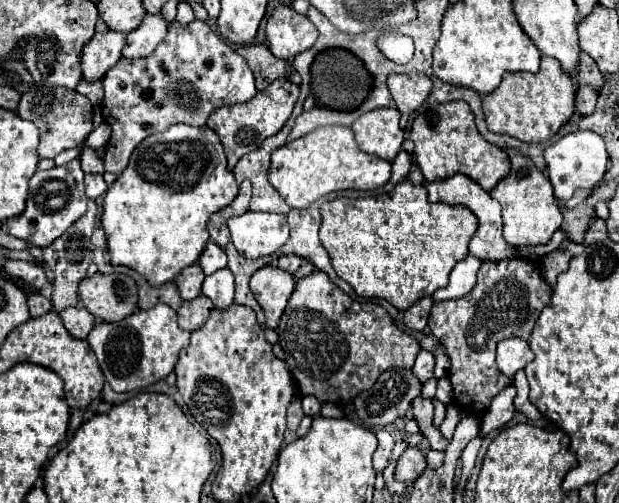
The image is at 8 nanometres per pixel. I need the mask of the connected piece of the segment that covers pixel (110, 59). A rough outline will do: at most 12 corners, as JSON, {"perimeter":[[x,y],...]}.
{"perimeter":[[126,32],[94,34],[84,46],[82,78],[104,78],[120,56]]}

